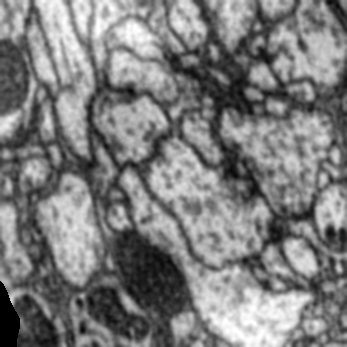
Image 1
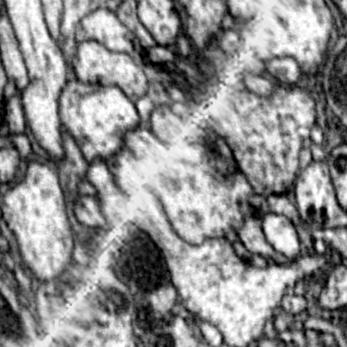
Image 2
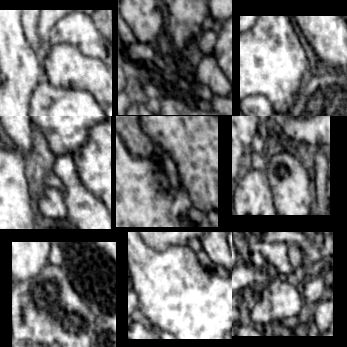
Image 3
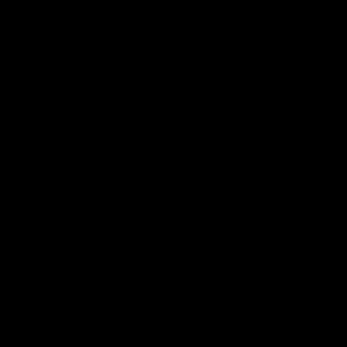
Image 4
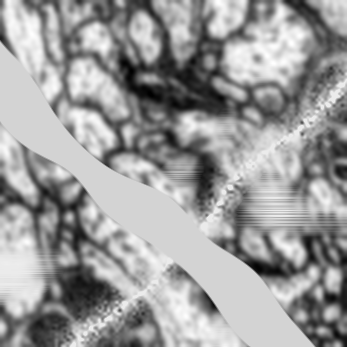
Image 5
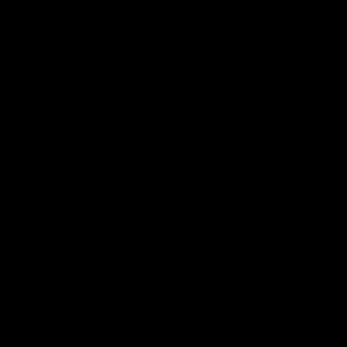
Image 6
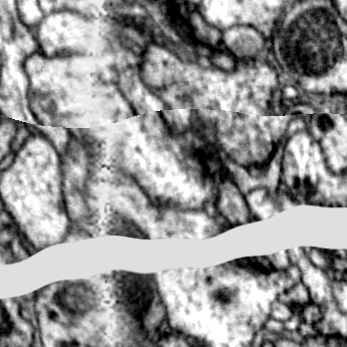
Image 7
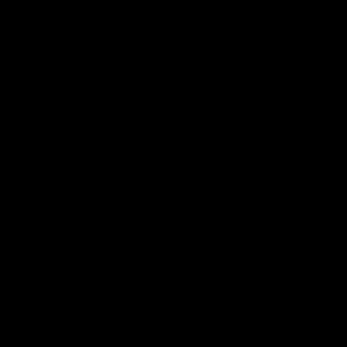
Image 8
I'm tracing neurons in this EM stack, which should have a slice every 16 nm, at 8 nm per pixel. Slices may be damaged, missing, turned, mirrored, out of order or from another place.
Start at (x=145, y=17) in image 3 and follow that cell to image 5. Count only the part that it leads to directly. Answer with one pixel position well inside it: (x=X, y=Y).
(x=144, y=31)

